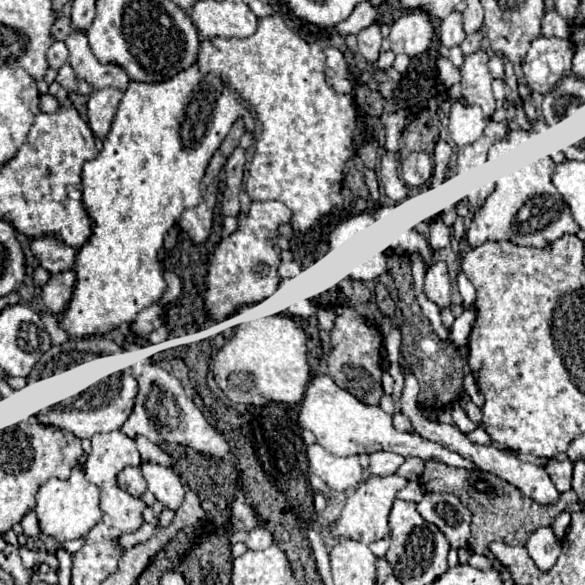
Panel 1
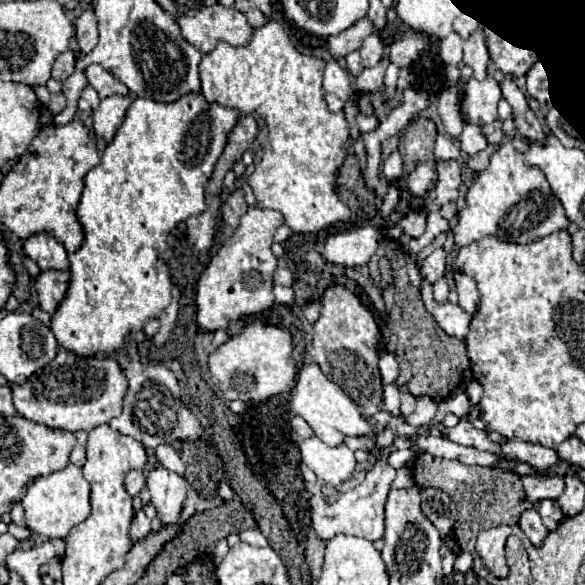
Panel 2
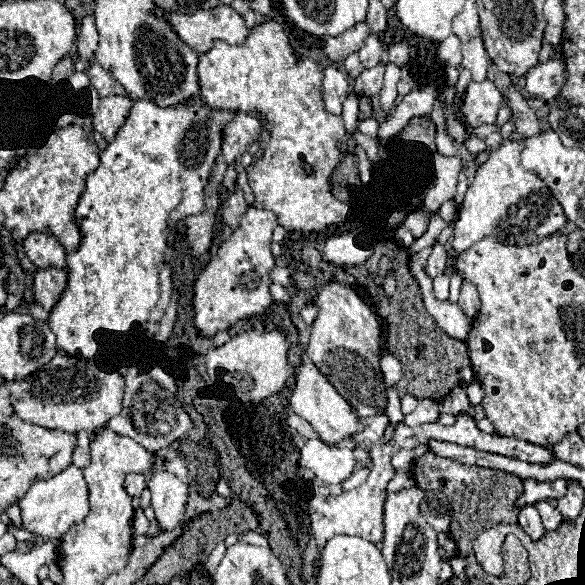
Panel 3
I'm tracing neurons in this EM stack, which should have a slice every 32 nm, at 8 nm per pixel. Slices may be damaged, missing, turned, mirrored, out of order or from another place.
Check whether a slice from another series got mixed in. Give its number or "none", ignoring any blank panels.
none

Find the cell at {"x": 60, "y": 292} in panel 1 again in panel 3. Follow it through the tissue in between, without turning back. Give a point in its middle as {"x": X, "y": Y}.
{"x": 50, "y": 284}

